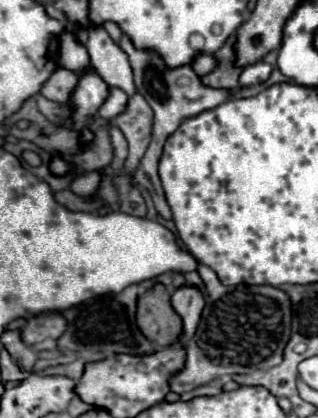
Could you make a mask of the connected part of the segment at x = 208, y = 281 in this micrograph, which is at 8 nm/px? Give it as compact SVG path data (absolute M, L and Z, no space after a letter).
M198 264L198 274L206 286L208 302L204 306L202 324L186 344L186 366L170 380L170 388L176 394L194 390L220 376L252 374L280 364L292 334L292 302L284 290L246 284L238 284L236 288L224 286L204 264Z

